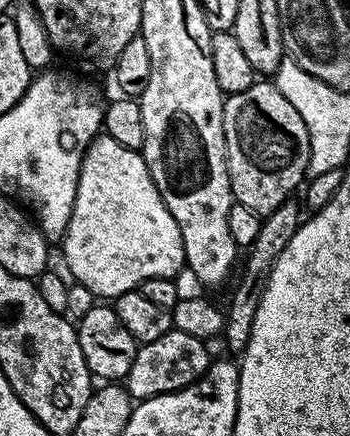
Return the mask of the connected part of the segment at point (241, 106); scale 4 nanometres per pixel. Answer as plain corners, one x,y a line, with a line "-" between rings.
256,80
245,92
226,95
223,104
223,127
227,149
227,171
231,177
231,197
238,205
249,208
261,216
273,212
288,201
295,189
304,185
309,164
309,132
297,108
285,100
282,90
270,81

